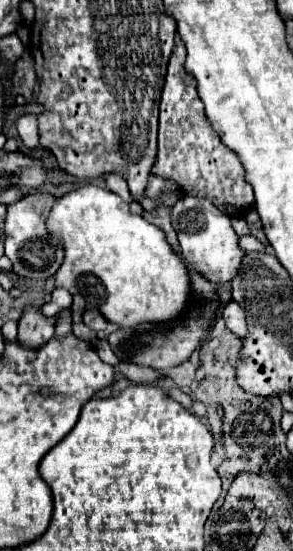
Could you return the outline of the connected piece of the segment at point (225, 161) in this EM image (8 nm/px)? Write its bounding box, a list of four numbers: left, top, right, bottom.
[152,41,254,217]

